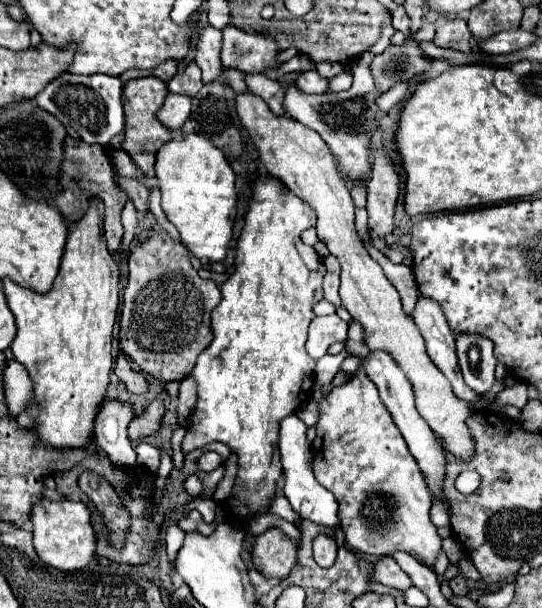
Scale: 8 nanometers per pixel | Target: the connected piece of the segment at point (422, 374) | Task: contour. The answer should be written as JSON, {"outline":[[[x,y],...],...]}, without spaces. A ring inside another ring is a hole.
{"outline":[[[251,91],[237,93],[235,105],[239,121],[257,145],[259,159],[265,169],[315,209],[319,217],[317,235],[327,245],[329,253],[335,255],[341,263],[341,305],[351,313],[353,319],[363,325],[369,349],[383,349],[393,355],[393,359],[401,365],[401,369],[413,383],[419,415],[437,435],[443,437],[445,449],[461,459],[469,459],[473,455],[473,439],[465,425],[465,419],[473,409],[483,409],[485,403],[481,401],[473,405],[457,399],[445,375],[425,353],[423,337],[413,319],[403,313],[397,289],[389,283],[381,265],[369,257],[363,241],[357,237],[353,225],[353,199],[349,195],[347,183],[341,181],[329,147],[313,129],[287,115],[275,115],[265,105],[265,101],[261,101],[261,97],[253,95]]]}

